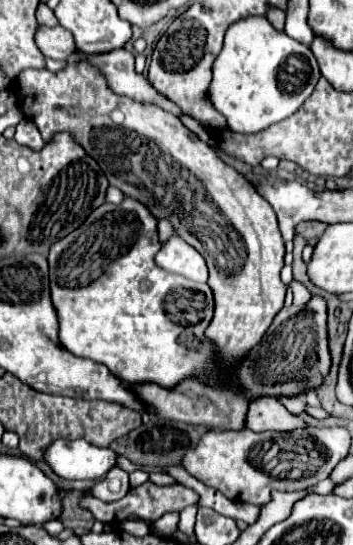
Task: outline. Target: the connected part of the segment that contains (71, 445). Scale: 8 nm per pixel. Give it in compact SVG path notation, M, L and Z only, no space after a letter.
M55 439L43 455L43 461L53 469L55 475L59 475L61 479L99 479L103 477L113 465L115 465L115 453L111 449L101 449L95 447L91 443L87 443L85 439L75 439L75 441L67 441L67 439Z

